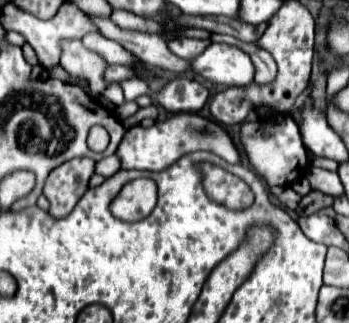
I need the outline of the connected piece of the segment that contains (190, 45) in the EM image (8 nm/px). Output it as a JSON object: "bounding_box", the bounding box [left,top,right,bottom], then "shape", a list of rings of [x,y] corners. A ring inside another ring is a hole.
{"bounding_box":[167,38,211,60],"shape":[[[177,38],[177,40],[171,40],[167,46],[169,50],[183,58],[183,60],[191,60],[195,54],[203,52],[207,46],[211,44],[211,40],[195,40],[195,38]]]}

